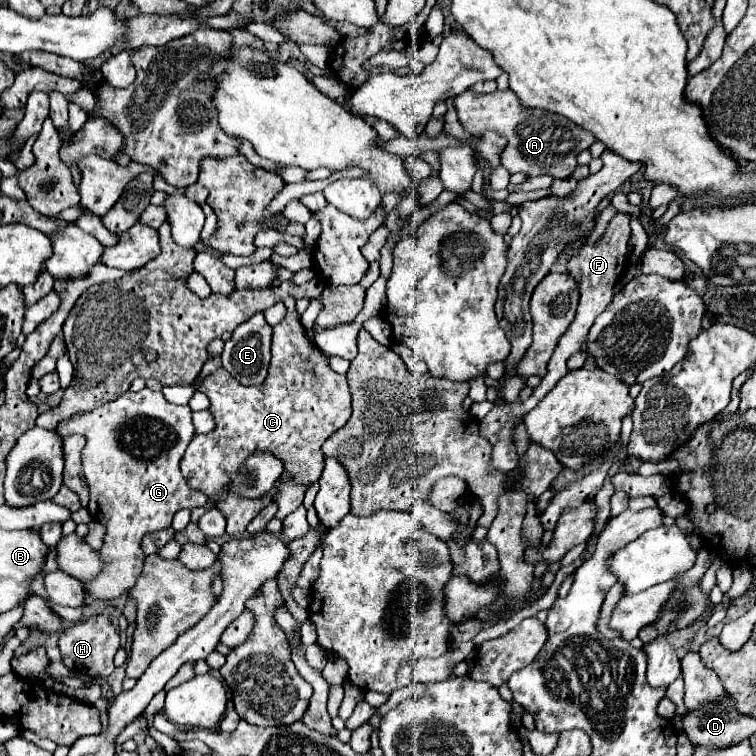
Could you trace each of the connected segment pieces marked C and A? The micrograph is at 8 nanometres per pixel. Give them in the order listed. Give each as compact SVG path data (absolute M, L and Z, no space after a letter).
M289 297L283 303L287 314L272 331L270 371L260 387L242 387L226 369L206 375L198 385L198 391L210 399L210 413L216 419L216 429L192 439L182 459L182 475L190 487L200 489L206 495L220 495L216 507L228 521L228 535L242 535L258 511L274 501L274 495L270 493L262 499L242 499L224 493L230 475L238 473L250 453L270 451L284 461L286 469L282 477L286 475L298 483L310 485L320 479L324 467L324 441L344 427L350 415L346 377L334 373L328 365L330 357L308 343L304 327L298 321L295 299Z
M510 89L494 91L488 95L464 91L454 99L452 105L458 113L462 127L468 133L480 135L484 131L496 131L508 139L500 161L510 173L522 171L530 177L552 175L556 179L568 179L576 169L576 155L596 141L590 131L584 131L580 125L568 121L562 115L542 109L524 109Z

